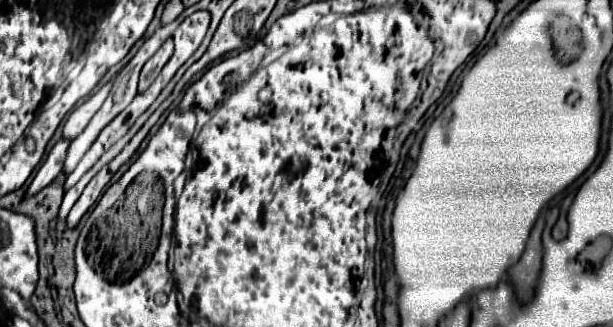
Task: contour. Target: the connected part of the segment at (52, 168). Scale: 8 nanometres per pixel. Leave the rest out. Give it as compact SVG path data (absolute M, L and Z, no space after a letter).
M62 139L54 145L54 149L52 149L50 155L48 155L48 159L46 159L44 165L38 169L34 181L28 185L28 189L26 189L26 197L36 195L38 191L42 191L46 185L50 185L50 183L60 175L68 145L70 145L70 143L68 143L68 141L62 141Z

